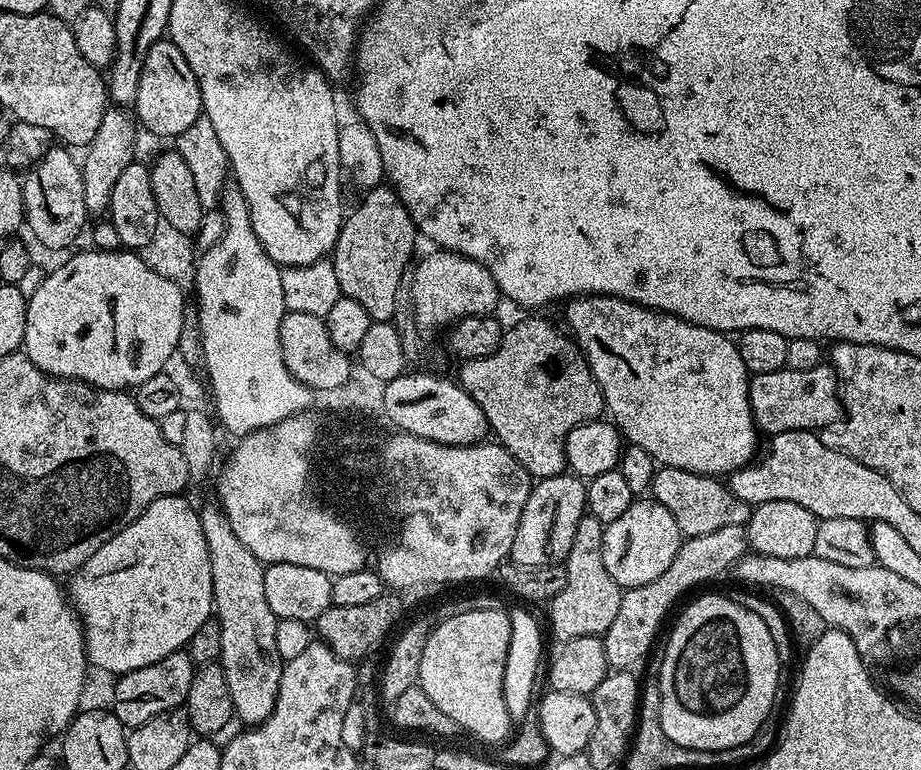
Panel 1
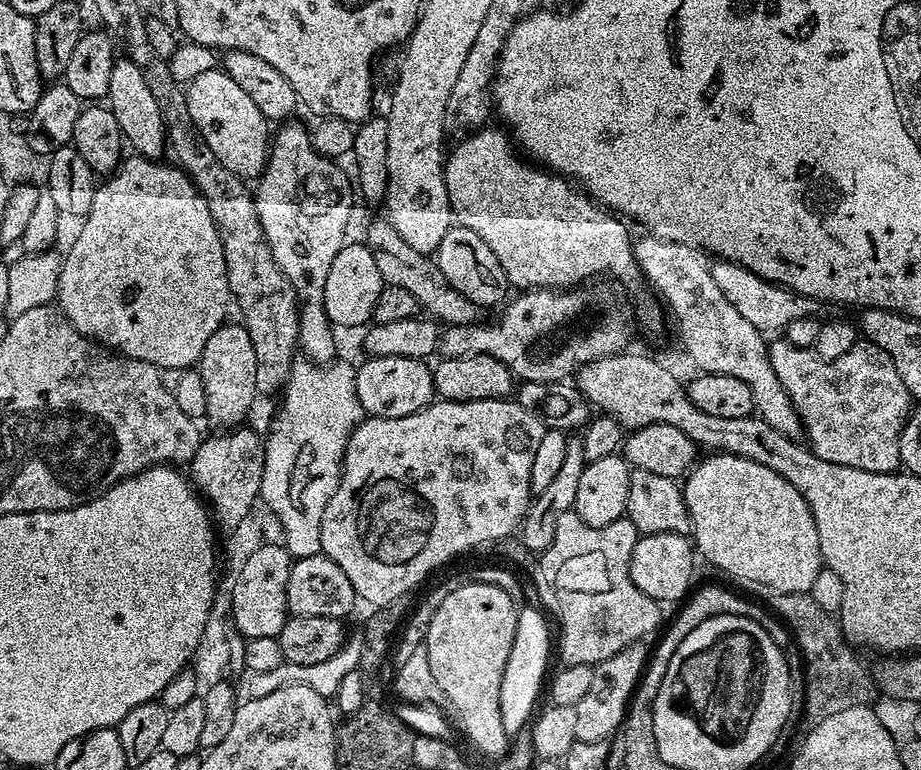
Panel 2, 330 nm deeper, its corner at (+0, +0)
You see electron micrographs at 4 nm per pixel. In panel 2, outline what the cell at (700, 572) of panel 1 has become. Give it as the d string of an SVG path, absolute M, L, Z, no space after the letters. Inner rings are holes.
M637 642L628 648L623 648L614 658L606 658L594 667L594 682L590 690L582 697L582 702L576 704L578 719L574 734L582 742L608 740L615 736L622 718L626 714L628 704L632 701L632 691L644 672L645 663L650 655L649 649L643 643Z

